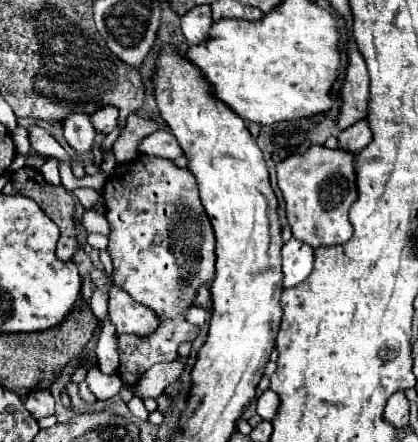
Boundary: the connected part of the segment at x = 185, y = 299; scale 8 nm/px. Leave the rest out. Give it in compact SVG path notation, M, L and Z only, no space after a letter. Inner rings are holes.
M140 154L132 162L118 164L108 176L102 196L112 228L108 252L114 262L114 284L136 302L152 308L160 318L158 330L148 338L118 336L118 352L122 356L120 376L128 386L136 386L140 374L148 370L154 358L156 362L176 360L178 346L198 336L198 328L186 322L184 312L192 306L200 284L214 278L214 230L202 208L194 174L178 168L174 162L150 164L150 156ZM134 350L144 354L140 358L142 366L124 366L124 360Z

